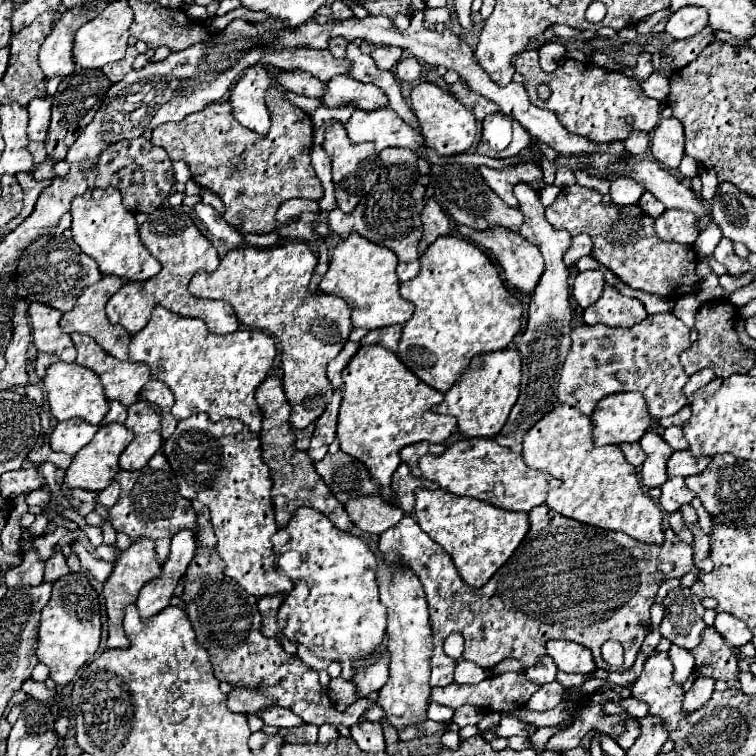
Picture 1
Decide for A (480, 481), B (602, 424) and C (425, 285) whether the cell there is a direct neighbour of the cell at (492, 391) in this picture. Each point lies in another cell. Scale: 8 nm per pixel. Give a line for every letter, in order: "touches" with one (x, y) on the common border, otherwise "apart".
A: touches (479, 437)
B: apart
C: touches (471, 363)

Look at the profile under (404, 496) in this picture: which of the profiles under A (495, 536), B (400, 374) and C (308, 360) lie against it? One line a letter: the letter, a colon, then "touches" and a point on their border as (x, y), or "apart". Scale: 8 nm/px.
A: touches (414, 498)
B: touches (390, 482)
C: apart

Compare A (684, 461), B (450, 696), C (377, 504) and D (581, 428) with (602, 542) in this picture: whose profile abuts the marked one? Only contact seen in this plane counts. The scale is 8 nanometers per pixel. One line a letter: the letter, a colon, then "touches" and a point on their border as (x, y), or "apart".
A: apart
B: touches (441, 685)
C: touches (392, 526)
D: touches (605, 528)

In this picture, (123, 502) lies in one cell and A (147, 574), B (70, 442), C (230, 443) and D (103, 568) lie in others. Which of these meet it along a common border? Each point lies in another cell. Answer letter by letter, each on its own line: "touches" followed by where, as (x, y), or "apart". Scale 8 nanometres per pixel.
A: touches (154, 547)
B: apart
C: touches (174, 475)
D: apart

